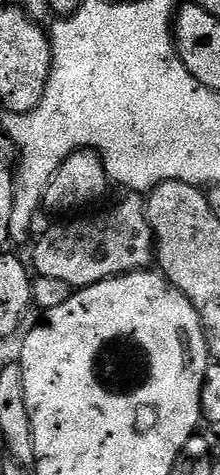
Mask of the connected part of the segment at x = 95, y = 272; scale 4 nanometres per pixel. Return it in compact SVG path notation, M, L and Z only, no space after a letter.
M126 196L111 214L103 216L102 222L70 222L67 226L50 226L39 236L38 243L36 242L37 238L33 243L33 246L35 245L33 273L65 280L72 288L100 284L121 274L147 269L156 258L156 243L153 234L150 233L146 203L138 196Z

